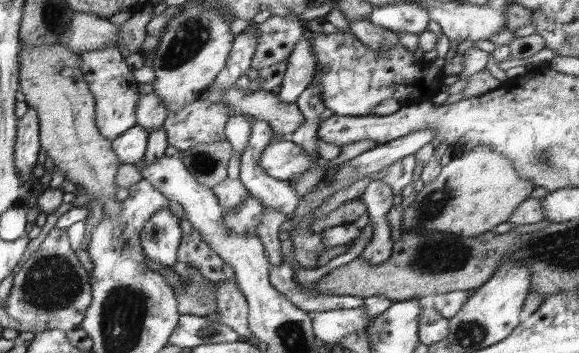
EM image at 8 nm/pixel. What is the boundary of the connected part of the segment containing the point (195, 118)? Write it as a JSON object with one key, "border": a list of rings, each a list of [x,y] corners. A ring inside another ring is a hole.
{"border":[[[200,98],[167,113],[163,127],[167,130],[168,144],[178,148],[179,152],[186,152],[199,142],[225,140],[225,126],[228,119],[227,105],[224,103],[212,104],[204,98]]]}

